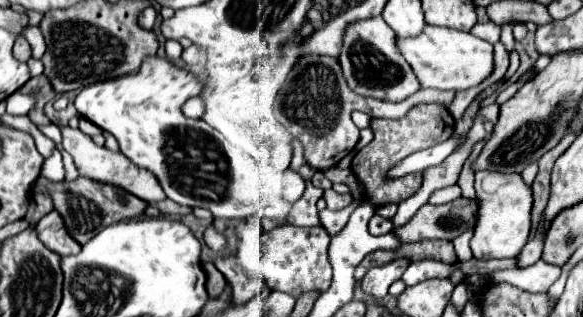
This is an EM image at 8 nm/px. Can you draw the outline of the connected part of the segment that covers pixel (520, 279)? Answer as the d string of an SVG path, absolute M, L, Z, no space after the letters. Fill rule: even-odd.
M539 260L525 270L497 270L493 274L489 274L489 280L491 282L507 282L525 292L535 294L535 292L547 292L559 276L561 276L559 266Z

